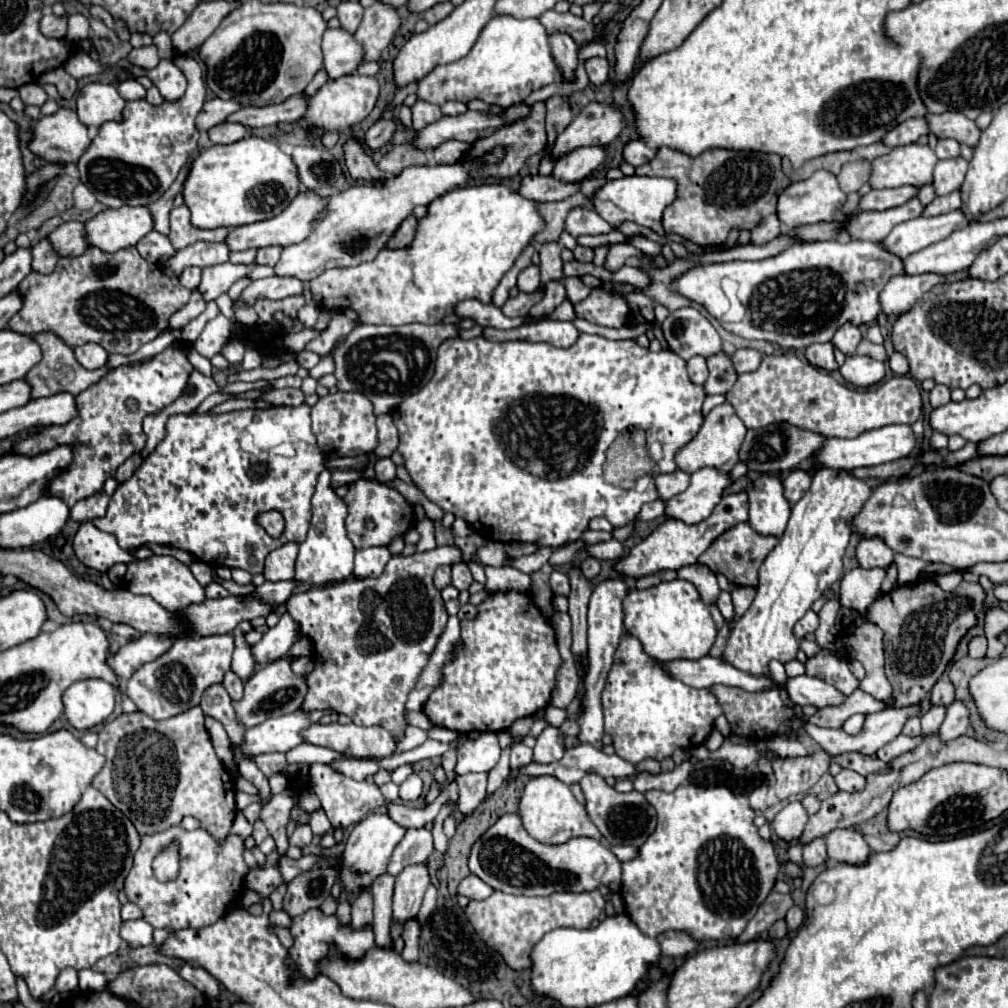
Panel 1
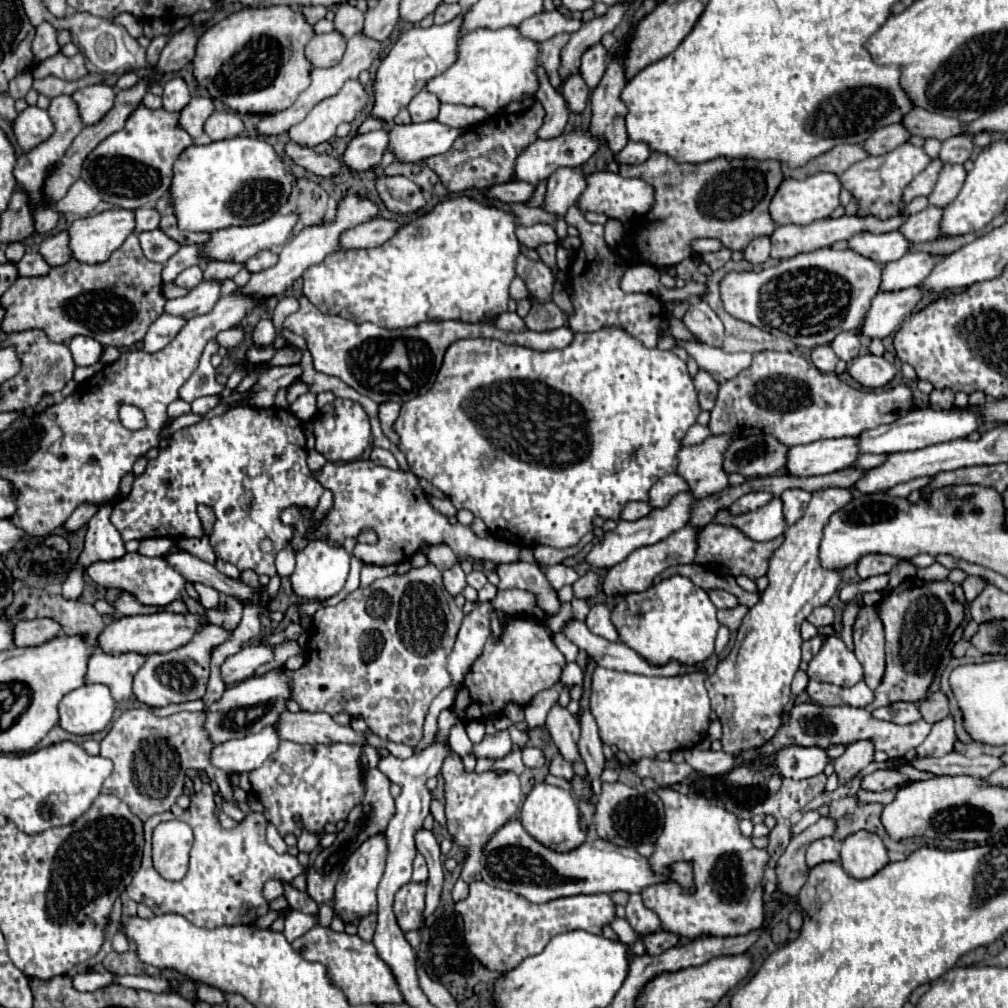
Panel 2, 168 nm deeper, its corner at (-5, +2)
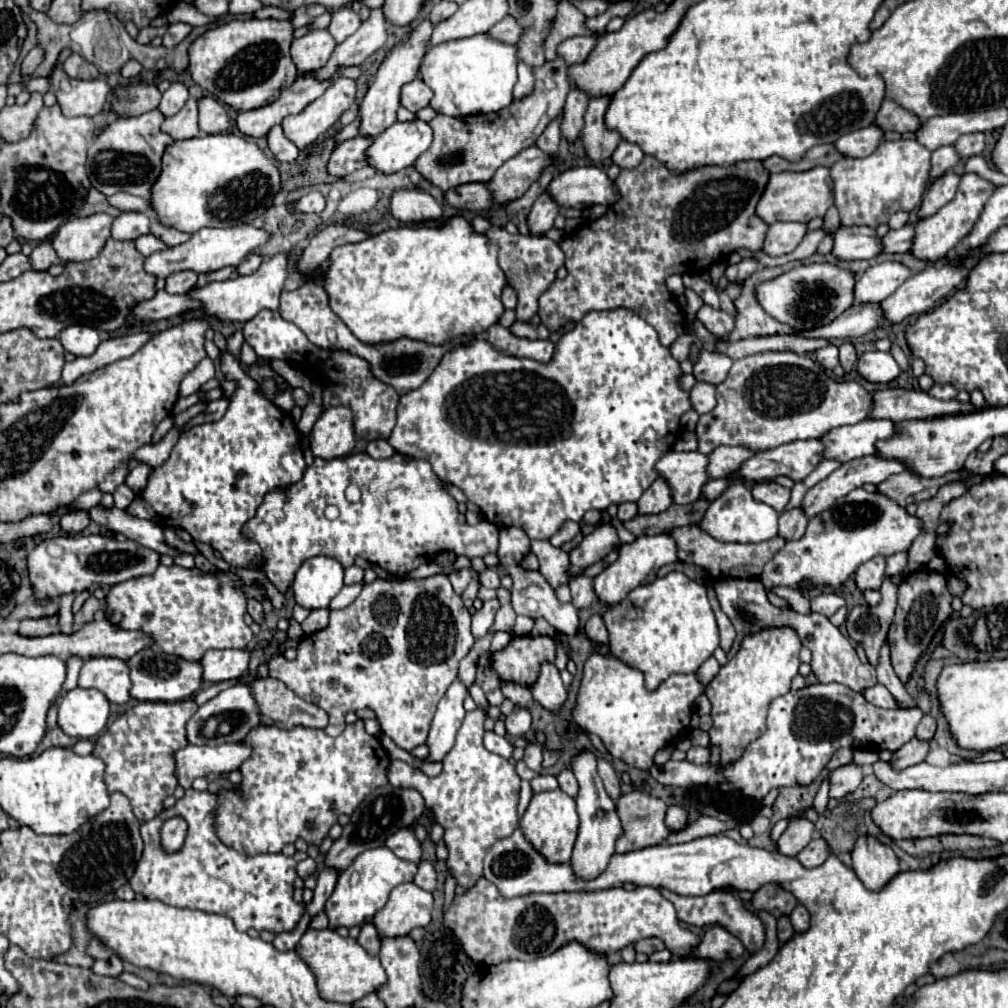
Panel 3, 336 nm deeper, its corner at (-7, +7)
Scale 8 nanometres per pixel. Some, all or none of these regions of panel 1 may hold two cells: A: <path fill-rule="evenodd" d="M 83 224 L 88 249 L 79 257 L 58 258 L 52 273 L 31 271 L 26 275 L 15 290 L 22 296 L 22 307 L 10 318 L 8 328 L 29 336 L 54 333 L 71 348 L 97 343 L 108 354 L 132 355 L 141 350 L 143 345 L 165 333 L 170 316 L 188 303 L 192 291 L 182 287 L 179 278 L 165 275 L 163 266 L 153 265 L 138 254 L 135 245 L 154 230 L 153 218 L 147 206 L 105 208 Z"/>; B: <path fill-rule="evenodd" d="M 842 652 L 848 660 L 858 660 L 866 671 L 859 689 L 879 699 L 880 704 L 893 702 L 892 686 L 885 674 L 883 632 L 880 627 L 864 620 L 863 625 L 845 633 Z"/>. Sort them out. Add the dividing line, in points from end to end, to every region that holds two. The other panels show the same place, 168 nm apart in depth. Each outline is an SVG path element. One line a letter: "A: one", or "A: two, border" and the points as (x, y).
A: two, border (89, 246), (96, 246), (105, 252), (114, 252), (125, 246), (134, 246)
B: one

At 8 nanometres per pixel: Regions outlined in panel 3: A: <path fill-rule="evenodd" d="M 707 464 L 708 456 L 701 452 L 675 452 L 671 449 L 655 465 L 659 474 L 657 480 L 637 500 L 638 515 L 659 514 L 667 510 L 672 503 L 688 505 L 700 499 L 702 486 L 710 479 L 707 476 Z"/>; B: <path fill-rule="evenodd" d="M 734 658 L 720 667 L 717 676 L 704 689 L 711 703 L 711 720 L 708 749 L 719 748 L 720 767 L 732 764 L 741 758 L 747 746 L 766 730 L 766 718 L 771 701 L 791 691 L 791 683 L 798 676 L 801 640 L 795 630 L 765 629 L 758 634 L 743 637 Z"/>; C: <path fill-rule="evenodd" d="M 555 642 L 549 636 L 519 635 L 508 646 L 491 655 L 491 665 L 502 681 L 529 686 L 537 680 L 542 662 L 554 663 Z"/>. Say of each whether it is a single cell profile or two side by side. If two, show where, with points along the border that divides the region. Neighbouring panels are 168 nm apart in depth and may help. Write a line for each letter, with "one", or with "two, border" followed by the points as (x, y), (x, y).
A: two, border (659, 477), (666, 483), (672, 502)
B: one
C: one

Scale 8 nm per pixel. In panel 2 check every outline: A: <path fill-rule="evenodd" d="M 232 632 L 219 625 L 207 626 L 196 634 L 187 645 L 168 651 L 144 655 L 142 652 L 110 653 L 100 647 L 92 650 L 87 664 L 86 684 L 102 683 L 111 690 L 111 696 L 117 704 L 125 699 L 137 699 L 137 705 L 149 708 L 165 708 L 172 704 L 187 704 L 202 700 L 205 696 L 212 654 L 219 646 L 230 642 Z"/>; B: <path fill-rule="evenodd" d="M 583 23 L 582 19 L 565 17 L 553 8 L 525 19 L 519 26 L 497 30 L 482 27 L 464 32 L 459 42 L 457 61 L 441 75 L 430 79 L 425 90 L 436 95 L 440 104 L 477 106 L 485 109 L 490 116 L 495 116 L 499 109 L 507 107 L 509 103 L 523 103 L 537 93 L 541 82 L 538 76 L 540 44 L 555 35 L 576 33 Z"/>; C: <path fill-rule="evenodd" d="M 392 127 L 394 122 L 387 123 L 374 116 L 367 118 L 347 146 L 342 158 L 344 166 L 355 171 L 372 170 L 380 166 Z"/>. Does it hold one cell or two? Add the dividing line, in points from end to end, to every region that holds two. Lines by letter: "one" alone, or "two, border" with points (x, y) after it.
A: two, border (148, 655), (143, 664), (134, 673), (131, 683), (133, 698)
B: two, border (518, 26), (518, 30), (523, 35), (534, 39), (539, 44)
C: two, border (387, 132), (383, 128), (379, 128), (356, 134)

